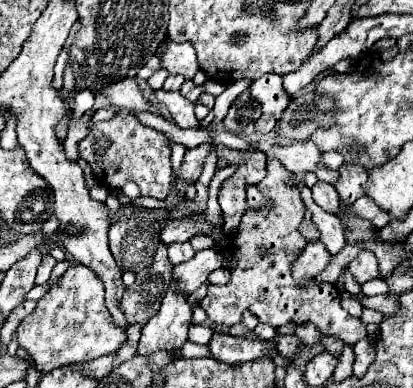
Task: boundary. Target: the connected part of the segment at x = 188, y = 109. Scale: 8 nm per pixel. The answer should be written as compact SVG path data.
M160 89L160 91L156 91L156 97L158 97L158 101L162 101L168 107L168 111L178 127L182 127L182 129L200 127L200 121L194 115L194 103L184 99L178 91L170 93L170 91Z

